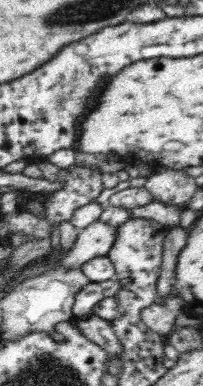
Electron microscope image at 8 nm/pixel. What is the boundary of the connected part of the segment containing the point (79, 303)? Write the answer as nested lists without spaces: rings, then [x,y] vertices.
[[[104,280],[104,282],[88,282],[76,296],[74,296],[74,306],[72,312],[74,318],[83,318],[89,313],[92,313],[92,306],[98,304],[105,298],[112,297],[120,284],[118,280]]]

